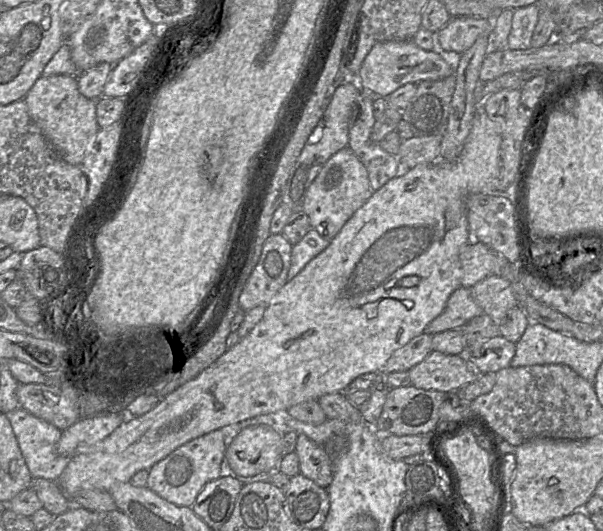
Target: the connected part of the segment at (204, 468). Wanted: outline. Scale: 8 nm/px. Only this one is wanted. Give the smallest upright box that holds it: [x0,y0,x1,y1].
[146,429,228,507]

